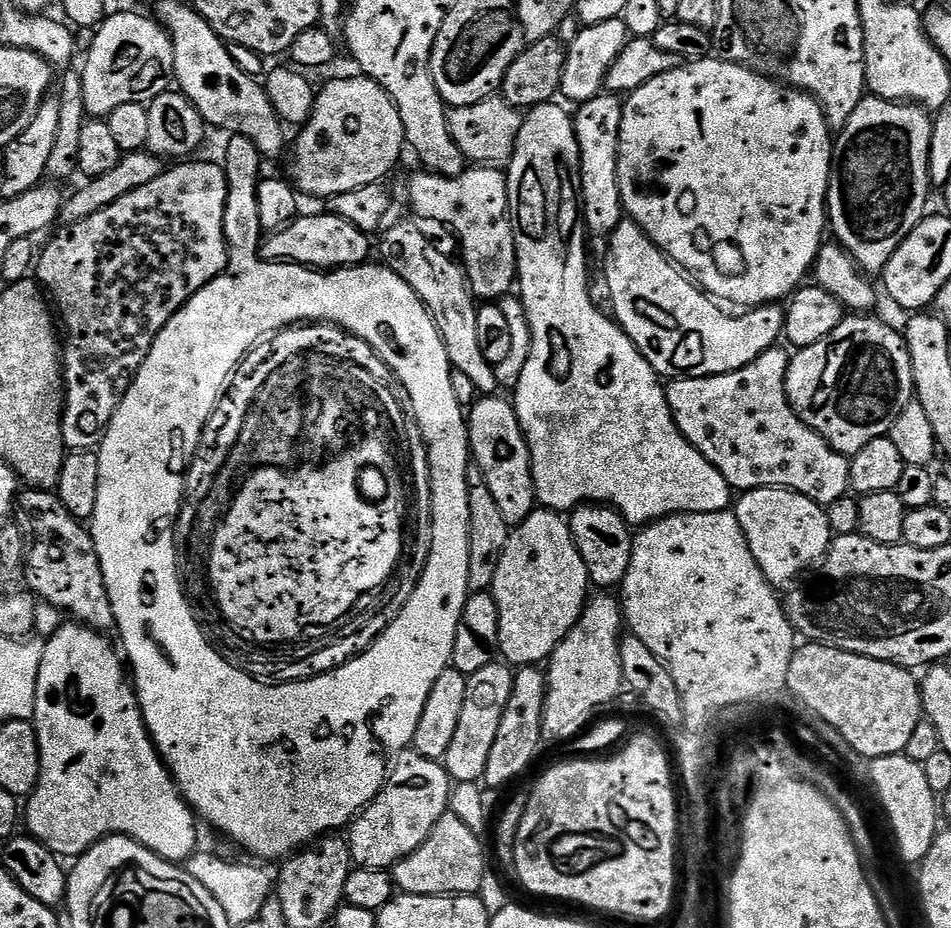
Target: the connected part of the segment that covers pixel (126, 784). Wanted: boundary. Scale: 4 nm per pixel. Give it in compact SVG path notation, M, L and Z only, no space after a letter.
M65 622L60 625L49 640L43 641L42 662L38 670L38 682L36 683L36 714L34 727L36 741L40 747L40 777L36 783L36 789L27 797L26 807L22 812L22 820L26 825L27 835L33 836L38 842L42 842L51 852L61 858L79 858L86 849L94 846L100 840L108 836L128 836L131 840L137 840L142 846L149 848L154 854L158 854L164 860L184 862L197 851L196 824L197 817L188 807L184 796L176 787L176 781L172 779L172 773L164 765L164 759L160 757L160 751L152 741L148 727L144 721L144 715L140 709L140 701L136 699L135 687L130 683L129 673L126 671L125 661L121 653L108 641L105 633L97 632L95 628L89 628L80 622Z

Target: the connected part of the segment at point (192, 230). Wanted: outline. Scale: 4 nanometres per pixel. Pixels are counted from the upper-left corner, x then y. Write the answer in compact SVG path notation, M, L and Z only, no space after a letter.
M192 162L169 167L154 182L122 194L106 210L61 227L61 232L39 253L34 276L54 301L62 325L65 449L99 449L112 415L160 331L187 300L214 277L223 276L228 267L228 243L224 237L224 213L230 208L228 179L219 163L188 163Z

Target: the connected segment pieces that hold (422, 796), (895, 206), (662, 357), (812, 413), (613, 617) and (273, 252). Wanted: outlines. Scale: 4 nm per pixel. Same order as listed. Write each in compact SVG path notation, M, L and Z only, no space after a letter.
M405 750L399 753L395 760L396 765L393 768L391 765L380 793L362 809L359 816L347 829L346 839L355 867L391 869L402 858L414 854L414 850L418 850L418 846L422 846L422 842L426 842L426 838L432 833L434 826L438 826L438 822L444 816L449 815L454 781L448 775L443 763L426 758L415 750Z
M875 98L861 100L858 110L854 110L854 114L850 114L846 126L839 129L838 135L835 137L832 149L832 177L828 183L828 218L830 228L831 231L836 231L835 239L848 251L849 256L856 261L857 265L865 273L883 273L885 266L890 262L890 258L898 250L898 246L902 246L902 242L908 237L910 230L914 230L914 226L918 226L918 222L924 219L929 211L928 188L931 189L933 187L932 179L928 173L931 137L932 120L925 109L911 104L896 104L892 100L877 100Z
M631 218L620 221L612 235L607 237L606 244L608 261L604 264L604 276L608 279L608 296L612 299L614 319L660 377L702 378L742 370L742 366L754 362L754 358L766 350L777 347L779 340L776 339L784 336L785 309L779 303L761 304L745 311L745 316L731 316L723 312L728 310L677 268Z
M872 314L845 315L842 323L826 338L822 338L822 342L799 349L789 359L788 377L784 379L788 402L800 415L802 422L813 428L835 452L849 458L862 450L866 442L874 442L879 436L891 433L894 422L898 422L898 414L906 410L916 390L907 339L874 317Z
M612 594L596 595L584 605L580 620L553 650L546 664L548 693L544 703L543 739L547 743L548 740L552 744L571 741L626 684L620 665L620 641L626 624L621 601L617 597L615 600Z
M323 214L324 216L297 215L296 219L280 232L273 232L260 245L259 259L269 262L298 264L301 268L313 270L335 270L337 268L358 268L369 263L374 244L369 233L346 218Z

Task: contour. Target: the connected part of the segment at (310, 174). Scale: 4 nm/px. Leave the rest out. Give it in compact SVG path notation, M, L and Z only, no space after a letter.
M363 74L355 75L321 87L311 118L299 129L290 180L305 197L331 198L387 181L388 171L406 152L402 118L394 102L381 84Z

